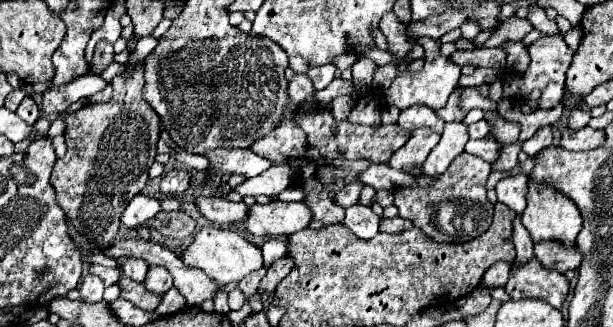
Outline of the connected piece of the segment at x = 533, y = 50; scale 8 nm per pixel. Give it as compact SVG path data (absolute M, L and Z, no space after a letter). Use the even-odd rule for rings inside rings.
M555 34L555 36L543 36L541 40L537 40L535 44L529 46L529 56L531 56L531 64L525 72L519 74L511 74L509 82L503 84L503 92L507 100L521 100L527 94L531 94L533 90L541 90L541 100L539 100L539 108L553 108L559 104L561 96L563 96L563 88L565 88L565 72L569 70L569 60L573 58L573 48L569 48L565 44L565 40Z

